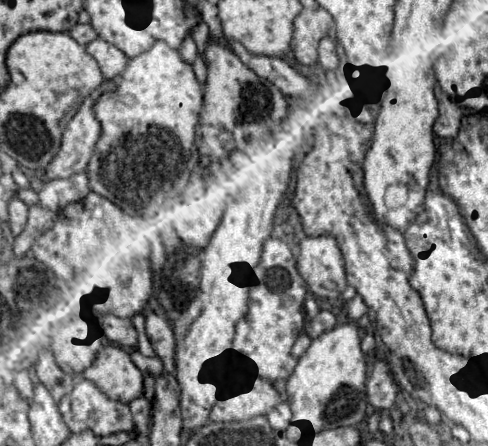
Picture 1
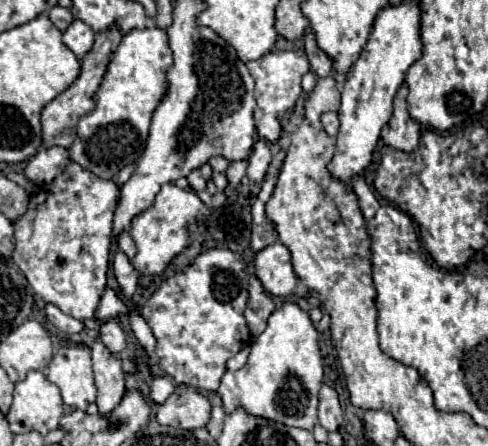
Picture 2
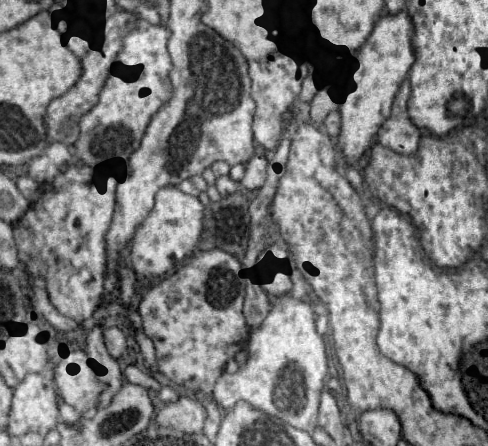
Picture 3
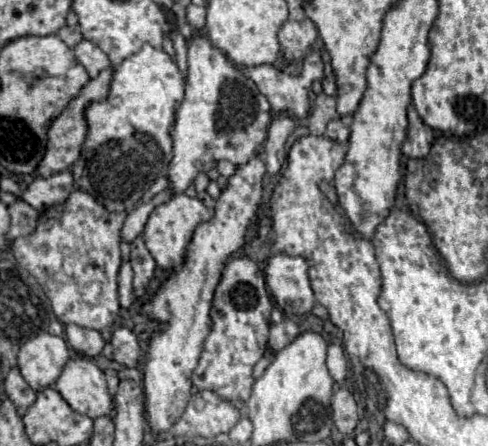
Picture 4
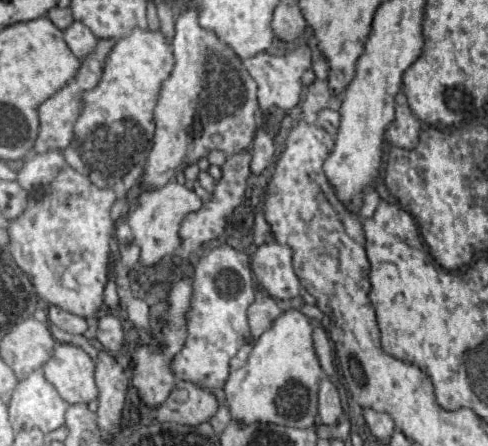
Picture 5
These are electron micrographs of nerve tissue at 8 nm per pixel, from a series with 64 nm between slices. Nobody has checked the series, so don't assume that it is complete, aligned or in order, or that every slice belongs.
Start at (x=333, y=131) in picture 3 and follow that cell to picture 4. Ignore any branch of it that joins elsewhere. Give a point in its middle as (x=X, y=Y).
(x=336, y=130)

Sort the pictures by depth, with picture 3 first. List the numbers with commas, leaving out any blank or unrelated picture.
3, 2, 5, 4, 1

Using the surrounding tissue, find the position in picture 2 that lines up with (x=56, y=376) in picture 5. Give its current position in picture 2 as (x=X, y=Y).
(x=56, y=376)

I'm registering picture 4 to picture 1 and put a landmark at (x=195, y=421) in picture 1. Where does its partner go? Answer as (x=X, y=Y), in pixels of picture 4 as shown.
(x=160, y=434)

